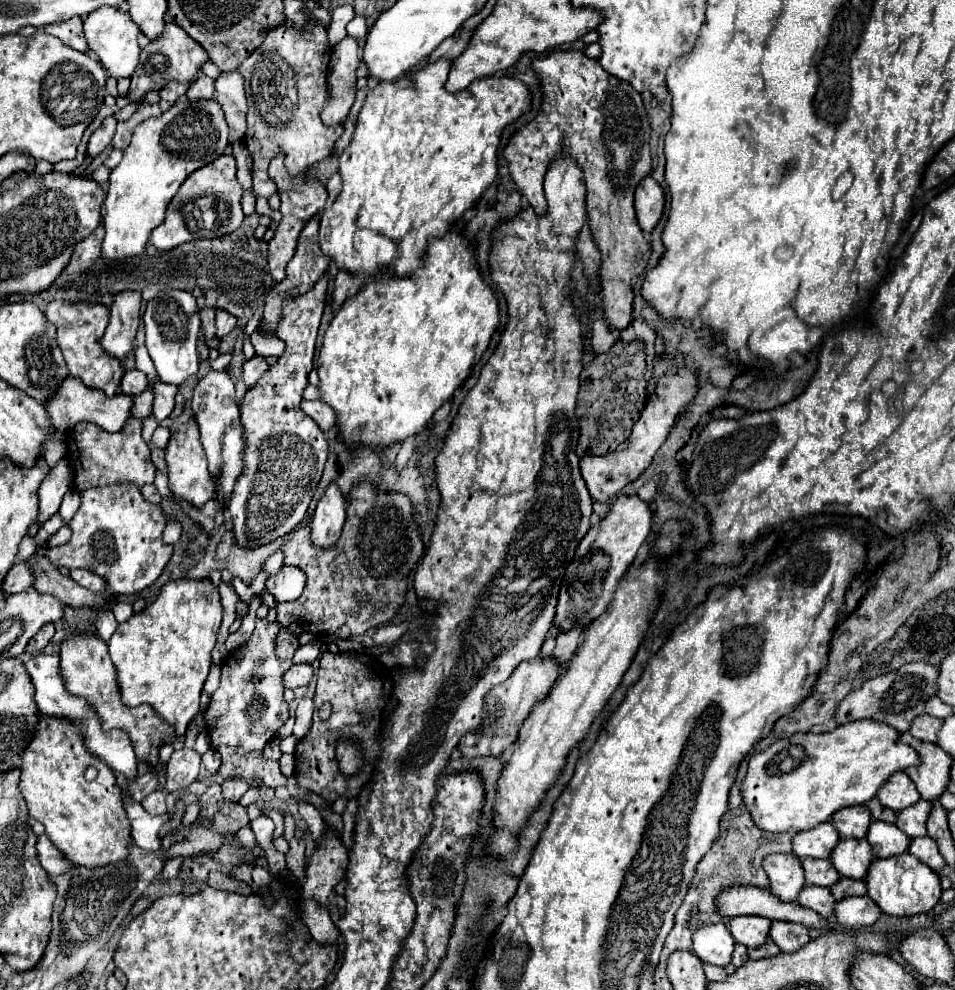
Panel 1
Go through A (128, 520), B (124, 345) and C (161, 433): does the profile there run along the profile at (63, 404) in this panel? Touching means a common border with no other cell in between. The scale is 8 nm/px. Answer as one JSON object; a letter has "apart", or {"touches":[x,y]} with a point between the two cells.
{"A":"apart","B":"apart","C":"apart"}

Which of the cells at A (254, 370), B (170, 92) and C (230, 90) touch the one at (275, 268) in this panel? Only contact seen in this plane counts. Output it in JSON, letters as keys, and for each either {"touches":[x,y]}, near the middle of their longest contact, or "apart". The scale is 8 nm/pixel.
{"A":"apart","B":"apart","C":"apart"}

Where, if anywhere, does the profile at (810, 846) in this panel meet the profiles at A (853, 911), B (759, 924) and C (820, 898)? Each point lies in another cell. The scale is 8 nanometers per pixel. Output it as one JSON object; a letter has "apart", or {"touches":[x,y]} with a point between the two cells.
{"A":"apart","B":"apart","C":"apart"}

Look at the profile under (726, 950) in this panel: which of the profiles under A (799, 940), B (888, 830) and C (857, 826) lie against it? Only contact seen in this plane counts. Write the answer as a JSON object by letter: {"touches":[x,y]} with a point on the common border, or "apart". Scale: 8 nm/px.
{"A":"apart","B":"apart","C":"apart"}

